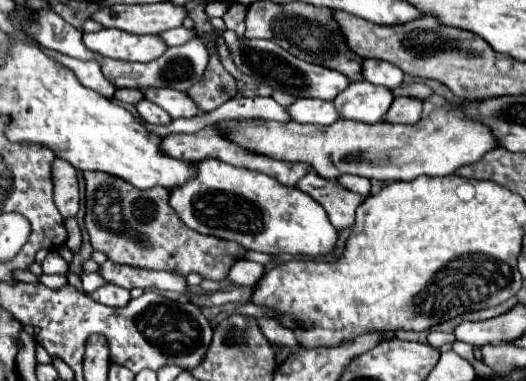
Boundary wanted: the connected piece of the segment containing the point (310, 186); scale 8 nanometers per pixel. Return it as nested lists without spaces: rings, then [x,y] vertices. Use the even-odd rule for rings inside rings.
[[[314,171],[306,173],[296,187],[304,193],[308,193],[310,197],[314,197],[314,201],[318,201],[324,211],[328,213],[330,223],[336,229],[344,229],[344,227],[352,227],[354,225],[354,213],[356,207],[364,201],[364,197],[358,197],[356,193],[350,193],[348,189],[342,189],[338,185],[338,181],[330,181],[324,177],[318,177]]]

